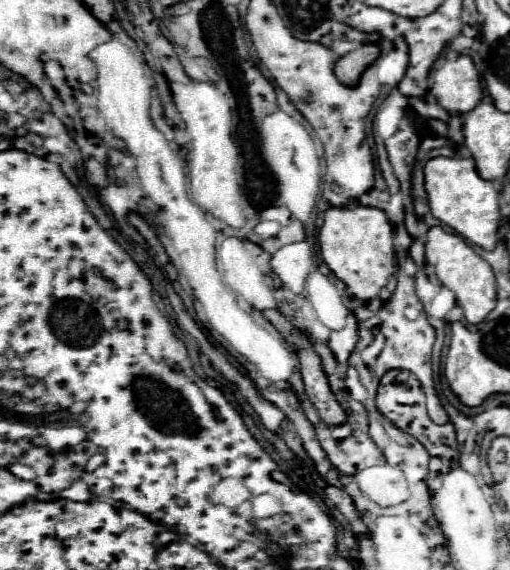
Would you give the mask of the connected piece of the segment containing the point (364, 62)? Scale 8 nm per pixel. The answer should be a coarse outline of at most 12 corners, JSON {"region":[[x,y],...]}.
{"region":[[375,43],[339,57],[335,75],[353,85],[377,57]]}

